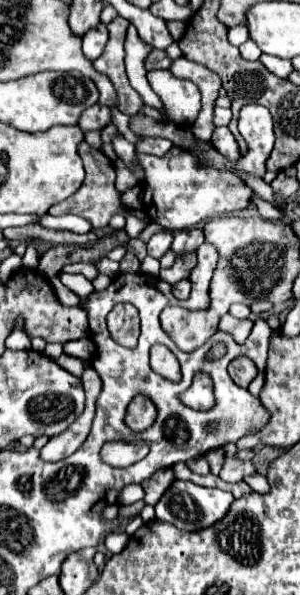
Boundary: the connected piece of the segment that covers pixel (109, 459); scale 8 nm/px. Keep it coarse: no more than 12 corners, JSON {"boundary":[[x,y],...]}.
{"boundary":[[108,441],[100,457],[112,467],[128,467],[148,453],[144,443]]}

